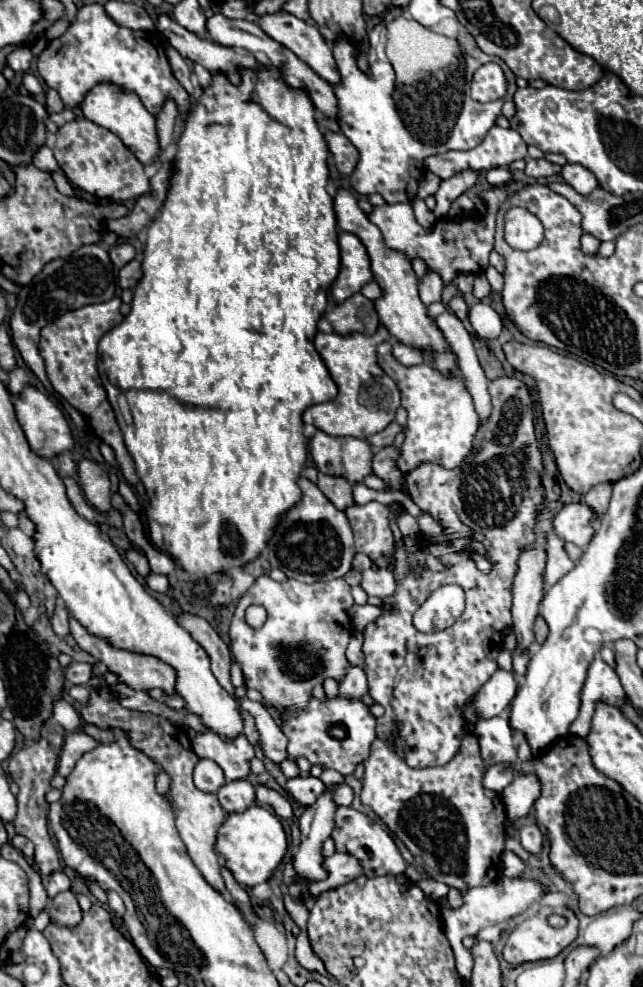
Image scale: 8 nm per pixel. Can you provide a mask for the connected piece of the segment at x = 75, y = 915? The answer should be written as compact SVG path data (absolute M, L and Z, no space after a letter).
M61 892L53 898L51 918L61 926L75 926L81 922L81 908L73 892Z

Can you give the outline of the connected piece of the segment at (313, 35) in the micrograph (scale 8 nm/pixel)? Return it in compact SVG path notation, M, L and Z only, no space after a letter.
M277 12L277 14L267 14L261 18L255 18L257 24L261 26L261 30L271 36L275 42L283 44L285 48L289 48L295 56L299 56L311 70L315 70L315 74L319 74L325 82L329 82L331 86L339 84L339 70L335 66L335 58L333 52L329 48L329 44L323 40L323 36L319 34L319 30L315 26L309 26L307 22L287 14L287 12Z

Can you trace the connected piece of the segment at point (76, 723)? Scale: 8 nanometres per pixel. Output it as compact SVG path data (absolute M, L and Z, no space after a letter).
M63 698L55 702L55 710L53 710L53 720L63 726L67 732L77 732L81 730L81 716L77 714L77 710L65 702Z

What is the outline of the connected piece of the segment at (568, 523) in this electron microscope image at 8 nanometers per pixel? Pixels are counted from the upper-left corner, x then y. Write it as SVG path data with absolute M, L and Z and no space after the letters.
M587 504L563 506L553 518L553 530L563 542L585 548L593 536L595 516Z

